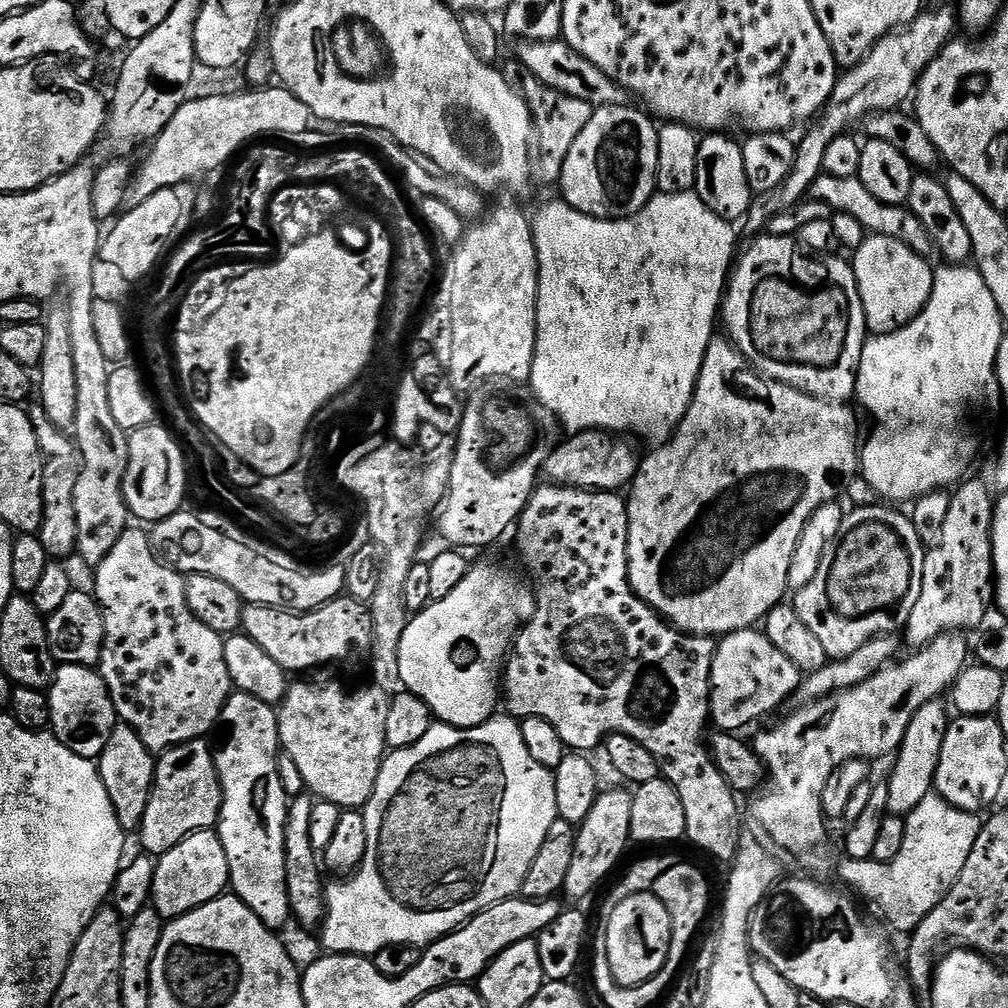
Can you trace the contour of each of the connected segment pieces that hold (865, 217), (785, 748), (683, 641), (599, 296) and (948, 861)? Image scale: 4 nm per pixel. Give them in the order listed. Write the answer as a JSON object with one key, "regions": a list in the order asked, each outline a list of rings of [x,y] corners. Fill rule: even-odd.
{"regions":[[[[822,174],[812,183],[810,196],[815,203],[829,204],[833,213],[841,212],[850,214],[850,218],[858,218],[865,233],[894,238],[925,258],[937,255],[936,244],[930,238],[926,226],[922,226],[920,219],[909,208],[899,204],[887,204],[874,198],[874,194],[870,194],[870,190],[866,190],[866,186],[858,178],[834,178]]],[[[960,634],[939,636],[926,647],[913,651],[909,660],[904,660],[901,664],[893,663],[866,682],[848,688],[839,695],[826,696],[822,700],[813,700],[807,706],[797,707],[797,712],[786,717],[777,728],[757,734],[754,747],[760,761],[764,763],[770,783],[755,797],[757,800],[752,804],[752,816],[760,823],[761,830],[782,851],[789,852],[792,856],[808,856],[815,848],[823,846],[828,832],[824,829],[826,817],[820,810],[820,795],[822,790],[826,790],[830,774],[834,774],[838,766],[851,760],[876,762],[879,756],[891,757],[904,741],[904,735],[914,716],[931,700],[943,697],[964,671],[964,659],[970,656],[970,644],[968,648],[964,640],[967,639]]],[[[551,482],[545,483],[543,486],[537,487],[533,491],[532,496],[528,499],[528,504],[524,507],[524,512],[520,516],[518,523],[514,528],[514,536],[516,532],[516,552],[520,555],[520,560],[524,563],[524,568],[530,575],[536,579],[534,583],[534,595],[536,598],[536,609],[531,618],[529,618],[527,624],[521,627],[520,631],[516,633],[514,637],[514,643],[506,657],[506,663],[504,671],[502,673],[502,700],[506,705],[508,703],[507,711],[511,713],[513,717],[523,718],[526,716],[533,716],[534,718],[546,718],[546,722],[550,722],[550,726],[554,726],[554,730],[558,730],[558,734],[562,738],[562,742],[569,749],[575,750],[580,754],[591,753],[591,748],[599,749],[603,745],[604,741],[608,737],[614,734],[626,734],[630,738],[634,738],[634,742],[642,742],[642,746],[646,746],[646,750],[650,750],[650,754],[654,754],[654,758],[658,758],[660,763],[660,770],[663,779],[672,784],[678,790],[678,798],[682,798],[682,810],[686,810],[686,830],[684,831],[687,843],[696,844],[699,840],[708,840],[709,848],[708,852],[716,860],[728,860],[727,862],[735,861],[736,851],[740,848],[740,838],[742,835],[742,829],[740,829],[740,808],[736,805],[738,800],[737,793],[733,792],[731,786],[726,782],[726,778],[722,774],[722,770],[718,770],[716,765],[716,759],[712,757],[709,745],[706,743],[706,736],[704,740],[704,731],[710,728],[710,701],[712,699],[712,663],[714,662],[714,654],[716,653],[717,641],[711,636],[689,636],[687,632],[681,632],[679,628],[672,627],[667,620],[664,619],[660,613],[656,612],[644,603],[643,600],[637,596],[636,591],[632,589],[632,583],[628,581],[628,505],[623,495],[615,492],[590,492],[587,488],[565,488],[558,484]]],[[[695,191],[682,194],[657,194],[642,211],[624,220],[599,220],[574,210],[563,199],[556,198],[553,204],[544,204],[531,221],[532,237],[536,243],[536,261],[540,267],[540,281],[536,291],[536,349],[532,363],[530,385],[532,392],[560,419],[565,433],[591,432],[599,430],[609,434],[637,432],[652,446],[665,444],[684,421],[684,415],[692,401],[692,395],[706,358],[708,343],[718,328],[718,313],[726,295],[726,281],[734,264],[736,232],[729,221],[724,220]]],[[[933,792],[906,817],[905,824],[906,836],[897,858],[890,863],[878,863],[874,859],[842,856],[836,864],[836,874],[849,889],[861,891],[870,901],[879,904],[896,931],[911,934],[953,888],[983,823],[975,813],[960,811]]]]}

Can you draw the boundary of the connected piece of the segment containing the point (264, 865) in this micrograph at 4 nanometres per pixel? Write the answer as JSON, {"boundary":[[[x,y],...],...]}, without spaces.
{"boundary":[[[236,690],[229,695],[224,709],[220,712],[219,723],[224,724],[224,733],[220,740],[224,745],[220,752],[215,753],[216,773],[220,775],[220,789],[222,790],[222,810],[218,831],[222,850],[226,850],[228,863],[228,878],[234,895],[262,922],[267,928],[280,930],[292,916],[292,907],[288,901],[286,890],[286,850],[284,849],[284,831],[288,817],[290,798],[282,790],[282,778],[278,778],[278,762],[282,755],[280,747],[280,721],[275,707],[258,698],[254,694]]]}

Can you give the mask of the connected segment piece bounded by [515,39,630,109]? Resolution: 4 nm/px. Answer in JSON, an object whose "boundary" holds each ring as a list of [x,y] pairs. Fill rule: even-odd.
{"boundary":[[[563,39],[547,40],[546,42],[534,42],[533,40],[523,41],[519,45],[515,59],[523,64],[525,70],[534,74],[538,82],[558,90],[562,94],[570,94],[570,98],[582,98],[582,102],[590,102],[593,109],[609,108],[615,104],[627,105],[630,97],[622,86],[618,86],[594,62],[582,58],[578,50],[564,43]]]}

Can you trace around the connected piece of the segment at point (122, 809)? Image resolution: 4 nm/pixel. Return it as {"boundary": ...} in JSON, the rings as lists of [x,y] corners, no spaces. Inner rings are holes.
{"boundary":[[[123,722],[117,723],[110,734],[110,742],[106,742],[106,750],[102,750],[98,761],[100,777],[106,786],[106,794],[110,794],[110,802],[114,806],[114,814],[125,833],[132,834],[139,829],[140,820],[148,805],[152,793],[152,783],[156,773],[154,753],[144,745],[142,738]]]}

